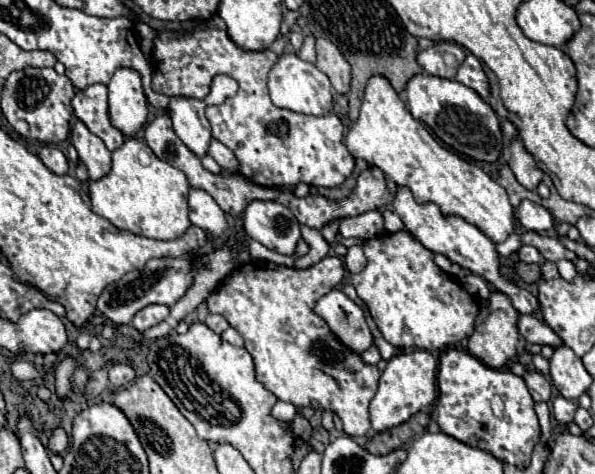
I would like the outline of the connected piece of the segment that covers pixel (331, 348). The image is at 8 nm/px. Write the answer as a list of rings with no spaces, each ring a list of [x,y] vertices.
[[[326,256],[318,264],[298,270],[298,268],[284,268],[276,264],[260,264],[260,262],[246,262],[240,268],[232,270],[208,296],[206,304],[210,314],[220,314],[228,320],[228,324],[238,330],[238,334],[244,338],[244,348],[250,352],[254,366],[256,366],[256,380],[270,390],[278,400],[292,402],[294,406],[312,406],[316,410],[332,410],[340,416],[344,424],[344,432],[348,436],[366,436],[370,434],[370,414],[368,404],[376,394],[378,388],[378,368],[368,366],[360,360],[358,354],[352,354],[346,346],[340,346],[336,338],[332,338],[332,332],[328,326],[324,326],[324,320],[312,312],[312,306],[316,304],[322,294],[328,294],[328,290],[336,288],[344,278],[344,266],[338,256]]]

